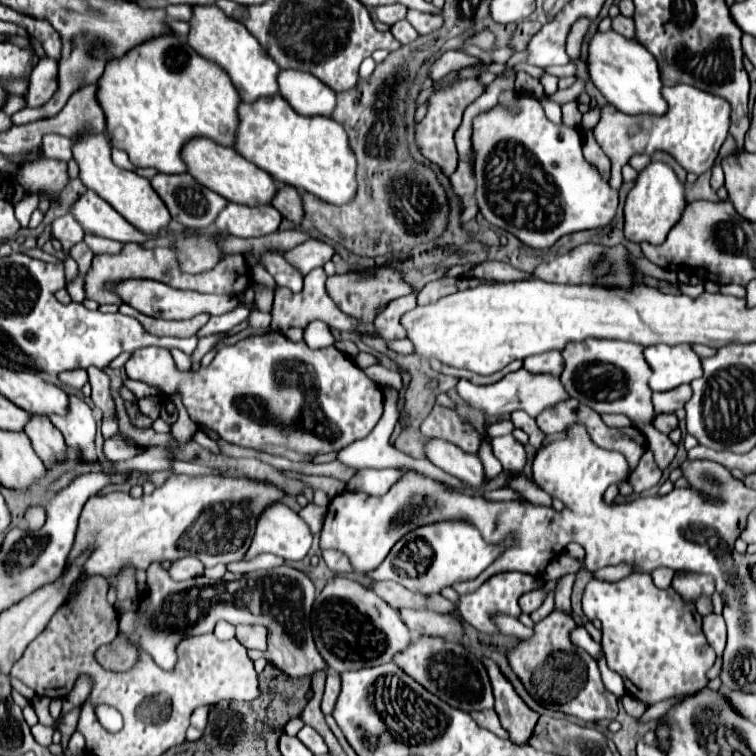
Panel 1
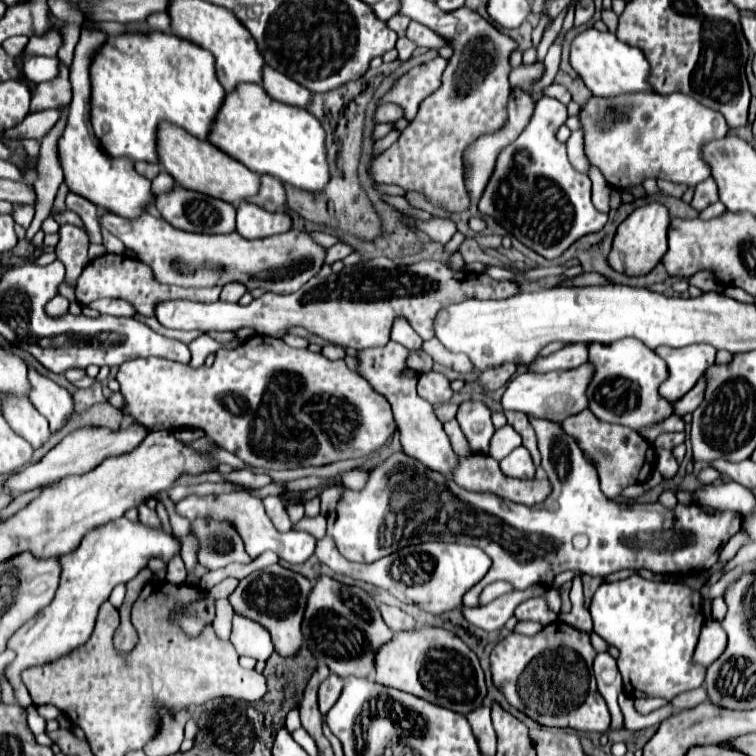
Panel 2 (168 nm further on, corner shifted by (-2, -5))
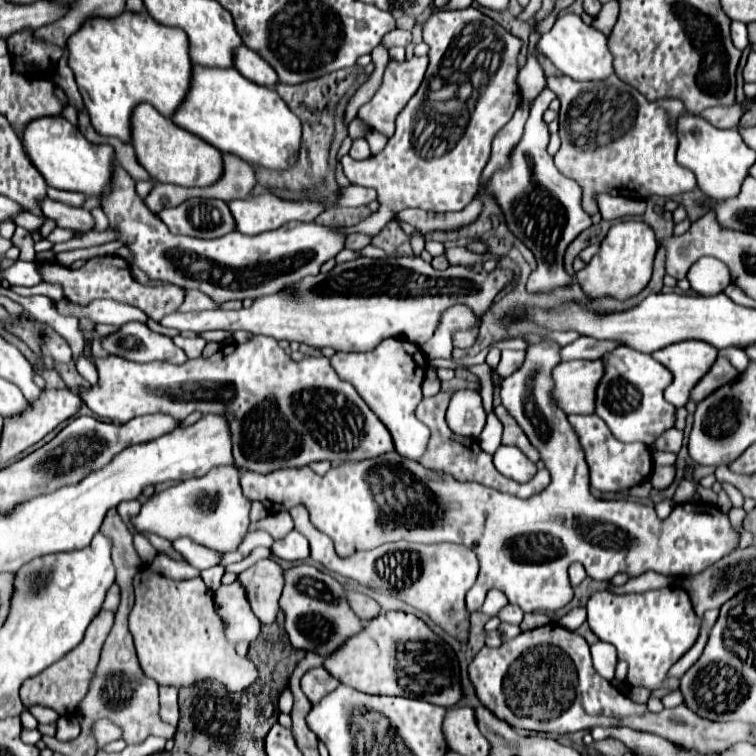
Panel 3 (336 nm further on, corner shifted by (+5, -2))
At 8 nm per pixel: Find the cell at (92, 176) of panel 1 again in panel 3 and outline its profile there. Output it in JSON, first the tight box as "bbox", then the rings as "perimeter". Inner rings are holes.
{"bbox":[23,116,115,196],"perimeter":[[[45,116],[29,122],[23,130],[23,148],[27,158],[41,170],[47,186],[59,190],[73,190],[85,196],[103,196],[109,192],[115,152],[109,144],[89,142],[69,120],[63,116]]]}

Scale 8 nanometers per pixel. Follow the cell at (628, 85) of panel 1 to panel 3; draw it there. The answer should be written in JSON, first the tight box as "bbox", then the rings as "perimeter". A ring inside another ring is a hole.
{"bbox":[539,14,613,80],"perimeter":[[[563,14],[553,28],[541,36],[539,50],[573,80],[601,80],[613,74],[613,56],[607,48],[607,38],[593,26],[587,26],[577,14]]]}

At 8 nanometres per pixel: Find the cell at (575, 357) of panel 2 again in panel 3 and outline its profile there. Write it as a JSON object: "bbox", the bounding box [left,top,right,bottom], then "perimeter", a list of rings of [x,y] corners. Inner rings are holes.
{"bbox":[561,336,621,360],"perimeter":[[[581,336],[575,342],[561,348],[561,358],[563,360],[599,360],[617,346],[621,346],[621,342],[615,342],[615,340],[599,342],[595,338],[587,338],[587,336],[583,338]]]}

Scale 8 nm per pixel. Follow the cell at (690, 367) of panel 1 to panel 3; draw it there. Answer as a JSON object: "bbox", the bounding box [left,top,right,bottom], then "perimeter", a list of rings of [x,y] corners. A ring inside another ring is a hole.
{"bbox":[653,342,717,408],"perimeter":[[[675,342],[663,350],[653,352],[653,358],[673,372],[673,382],[665,390],[665,398],[675,406],[683,408],[695,384],[705,376],[717,358],[717,350],[707,342]]]}

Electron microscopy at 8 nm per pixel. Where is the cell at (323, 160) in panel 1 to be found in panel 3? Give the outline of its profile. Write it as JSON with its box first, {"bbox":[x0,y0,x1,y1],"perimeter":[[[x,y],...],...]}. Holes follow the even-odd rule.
{"bbox":[171,66,301,170],"perimeter":[[[193,66],[189,94],[171,120],[217,150],[235,154],[249,164],[285,170],[297,158],[301,140],[299,118],[273,88],[243,78],[235,68]]]}

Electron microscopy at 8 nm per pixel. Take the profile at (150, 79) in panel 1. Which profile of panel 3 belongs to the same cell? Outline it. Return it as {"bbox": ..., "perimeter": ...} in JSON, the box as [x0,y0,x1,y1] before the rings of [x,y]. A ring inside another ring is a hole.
{"bbox":[67,12,191,142],"perimeter":[[[123,12],[119,18],[87,18],[81,30],[67,42],[67,64],[75,74],[75,82],[83,96],[85,108],[91,118],[91,126],[101,136],[115,136],[123,142],[131,140],[131,112],[137,104],[149,102],[163,116],[171,118],[183,102],[191,80],[189,40],[181,28],[163,26],[155,22],[147,12]]]}

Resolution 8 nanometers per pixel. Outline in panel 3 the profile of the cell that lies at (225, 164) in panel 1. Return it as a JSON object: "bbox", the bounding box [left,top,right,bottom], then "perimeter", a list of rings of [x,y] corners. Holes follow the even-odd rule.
{"bbox":[131,104,221,186],"perimeter":[[[149,104],[133,108],[131,146],[135,148],[137,162],[157,182],[177,186],[211,186],[217,178],[221,178],[221,152],[199,136],[179,128],[169,118],[161,118],[161,114],[157,114],[157,110],[153,110],[153,106]]]}

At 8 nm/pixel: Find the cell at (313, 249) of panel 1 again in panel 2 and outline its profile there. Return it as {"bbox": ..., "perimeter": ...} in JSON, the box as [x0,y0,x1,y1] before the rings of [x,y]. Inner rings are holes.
{"bbox":[324,243,354,265],"perimeter":[[[336,243],[336,245],[332,245],[330,249],[326,249],[326,259],[324,259],[324,263],[326,263],[326,265],[332,265],[332,263],[344,259],[346,255],[350,255],[352,251],[354,251],[354,249],[352,249],[350,245],[346,245],[346,243]]]}

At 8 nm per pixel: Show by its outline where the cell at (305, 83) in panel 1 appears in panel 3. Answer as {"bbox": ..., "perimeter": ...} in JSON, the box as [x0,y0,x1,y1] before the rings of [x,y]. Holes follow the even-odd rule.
{"bbox":[233,46,279,86],"perimeter":[[[239,46],[233,50],[233,66],[251,82],[261,84],[261,86],[275,86],[279,82],[277,74],[273,72],[273,68],[259,58],[257,52],[249,50],[247,46]]]}

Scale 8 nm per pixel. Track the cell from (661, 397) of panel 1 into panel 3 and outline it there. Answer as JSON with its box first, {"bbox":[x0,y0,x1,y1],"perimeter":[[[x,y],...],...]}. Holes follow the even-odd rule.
{"bbox":[691,356,739,402],"perimeter":[[[719,356],[713,364],[713,368],[705,374],[705,378],[693,388],[691,400],[693,402],[701,402],[703,398],[707,398],[709,394],[713,394],[717,388],[733,382],[739,376],[739,372],[731,366],[731,362],[725,356]]]}

